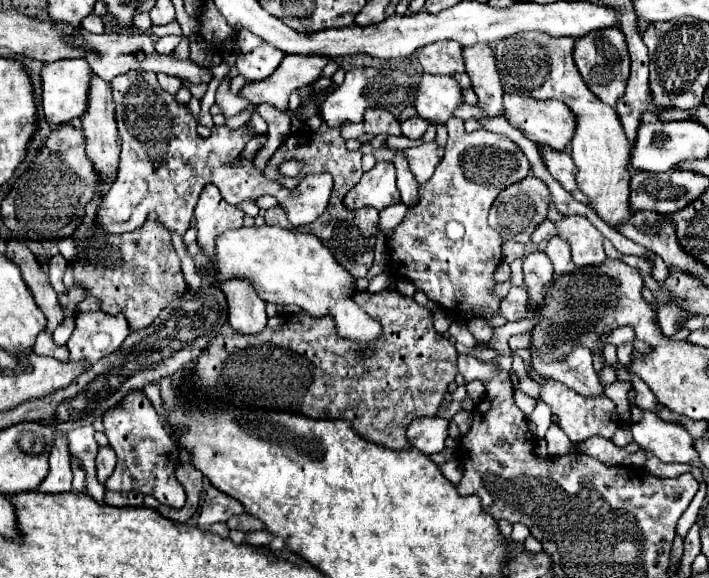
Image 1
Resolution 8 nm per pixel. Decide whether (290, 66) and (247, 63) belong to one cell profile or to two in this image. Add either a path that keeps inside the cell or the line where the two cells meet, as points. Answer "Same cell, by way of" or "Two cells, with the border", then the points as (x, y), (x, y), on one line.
Two cells, with the border (247, 83), (259, 82), (271, 76), (280, 65), (285, 54)

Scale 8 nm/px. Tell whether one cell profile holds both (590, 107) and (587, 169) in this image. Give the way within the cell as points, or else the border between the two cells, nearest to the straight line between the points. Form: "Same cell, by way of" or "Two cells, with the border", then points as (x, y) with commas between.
Same cell, by way of (601, 138)

